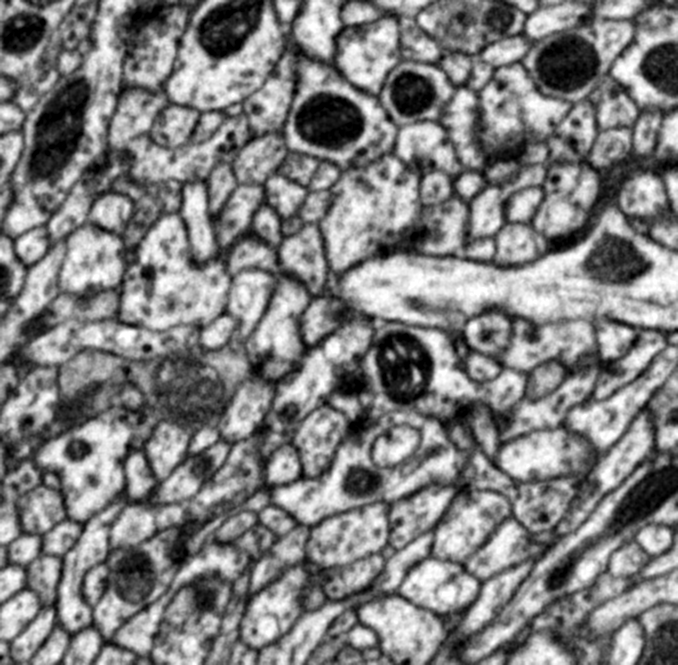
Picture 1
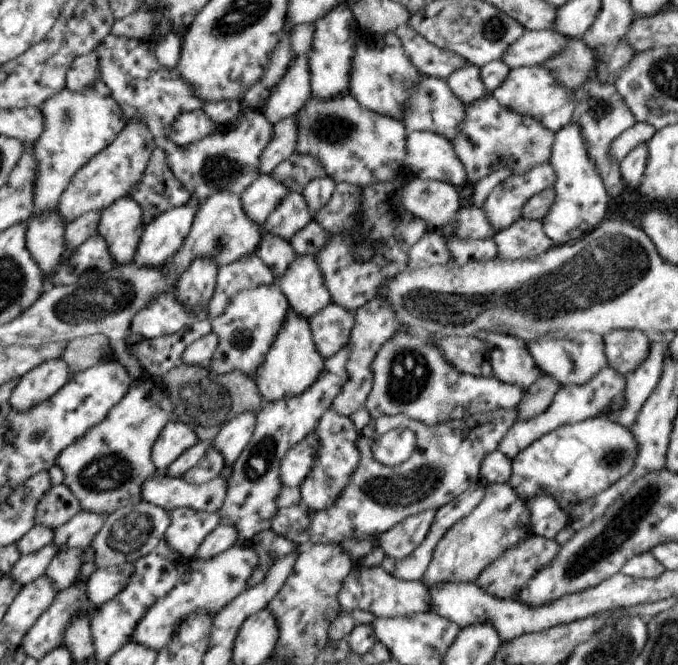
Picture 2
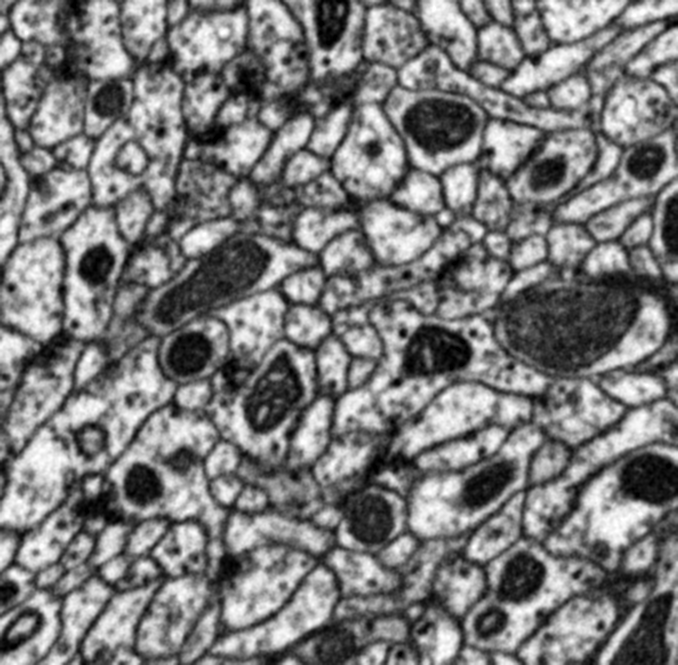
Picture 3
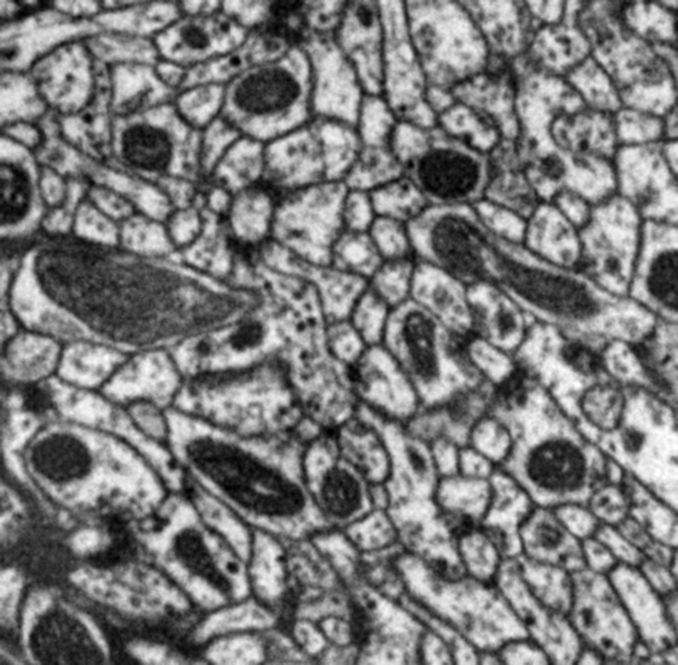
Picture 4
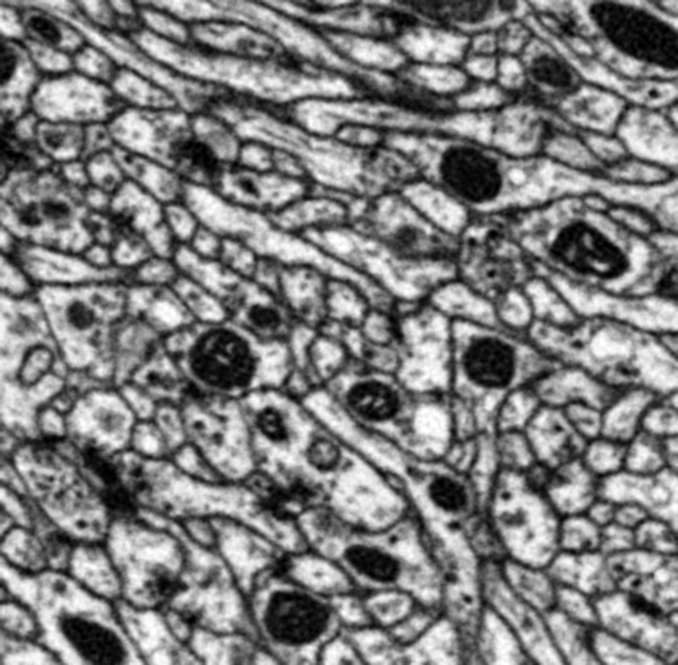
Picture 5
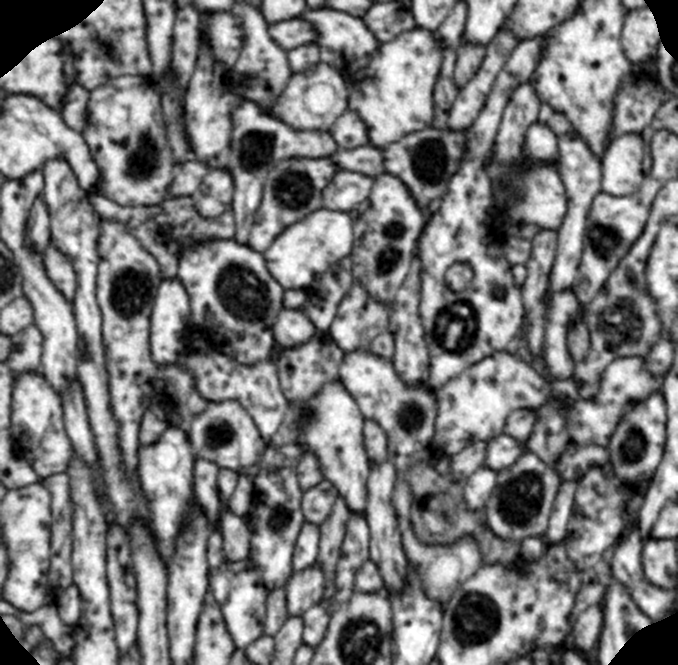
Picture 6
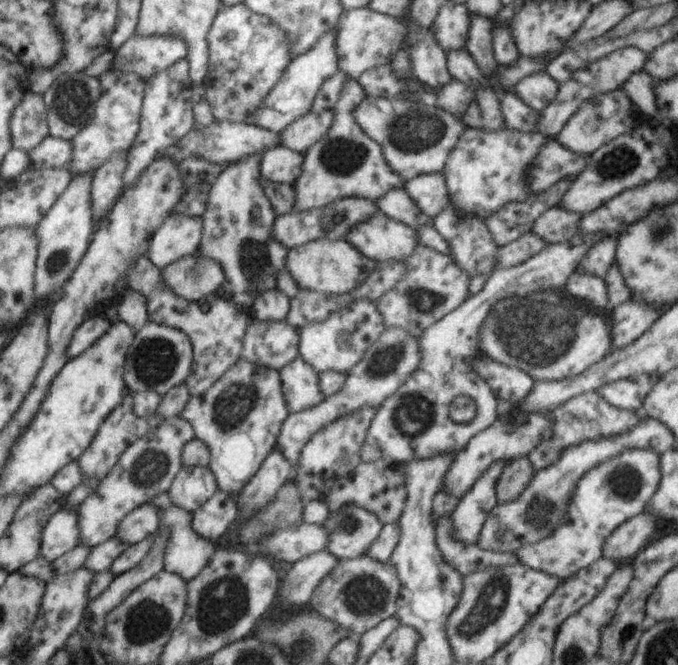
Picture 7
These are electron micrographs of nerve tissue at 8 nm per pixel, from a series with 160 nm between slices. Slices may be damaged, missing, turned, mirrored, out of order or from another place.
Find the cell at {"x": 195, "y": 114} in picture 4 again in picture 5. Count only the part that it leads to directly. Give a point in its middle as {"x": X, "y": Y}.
{"x": 528, "y": 530}

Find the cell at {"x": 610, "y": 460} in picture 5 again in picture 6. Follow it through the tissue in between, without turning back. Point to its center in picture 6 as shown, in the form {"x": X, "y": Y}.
{"x": 297, "y": 32}

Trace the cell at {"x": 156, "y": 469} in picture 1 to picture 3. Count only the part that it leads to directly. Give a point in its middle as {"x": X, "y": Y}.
{"x": 224, "y": 459}

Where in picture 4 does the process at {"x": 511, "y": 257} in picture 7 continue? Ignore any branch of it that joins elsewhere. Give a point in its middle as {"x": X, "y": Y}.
{"x": 183, "y": 226}

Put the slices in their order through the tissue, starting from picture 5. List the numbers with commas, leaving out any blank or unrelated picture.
5, 6, 7, 3, 4, 2, 1

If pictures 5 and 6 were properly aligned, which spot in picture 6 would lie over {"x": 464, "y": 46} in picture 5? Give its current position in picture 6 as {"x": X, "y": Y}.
{"x": 27, "y": 353}

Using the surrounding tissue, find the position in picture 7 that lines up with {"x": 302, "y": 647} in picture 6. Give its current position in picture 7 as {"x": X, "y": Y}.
{"x": 103, "y": 588}

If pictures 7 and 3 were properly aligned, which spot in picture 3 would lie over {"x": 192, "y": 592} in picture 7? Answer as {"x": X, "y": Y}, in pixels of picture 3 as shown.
{"x": 232, "y": 592}

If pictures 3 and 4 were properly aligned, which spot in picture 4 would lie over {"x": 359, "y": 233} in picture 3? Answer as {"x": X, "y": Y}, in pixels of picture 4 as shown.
{"x": 335, "y": 211}

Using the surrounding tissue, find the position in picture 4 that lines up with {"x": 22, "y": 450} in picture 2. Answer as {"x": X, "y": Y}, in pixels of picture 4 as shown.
{"x": 655, "y": 450}

